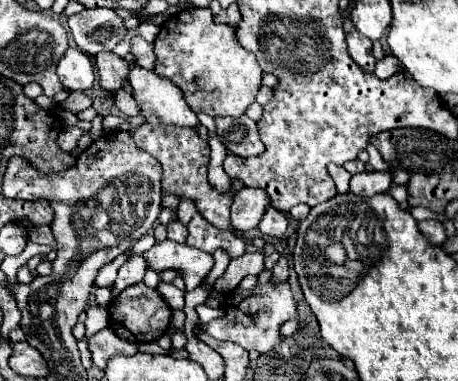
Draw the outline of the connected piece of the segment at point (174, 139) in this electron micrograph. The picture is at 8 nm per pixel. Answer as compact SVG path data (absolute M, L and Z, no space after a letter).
M142 124L134 130L132 140L144 148L146 152L150 152L164 170L162 176L162 186L164 190L176 194L176 196L186 196L190 200L196 202L198 212L202 216L206 216L206 220L220 228L220 230L234 230L230 224L230 204L234 202L234 194L242 190L242 182L240 180L232 180L232 190L228 192L218 192L210 182L208 182L208 156L210 156L210 146L206 144L206 140L202 140L198 136L196 130L192 128L174 128L174 124Z

